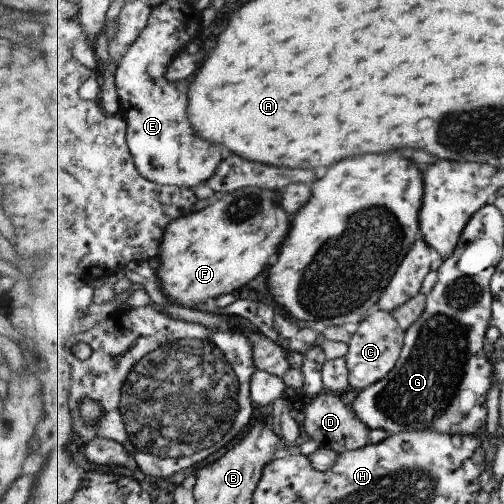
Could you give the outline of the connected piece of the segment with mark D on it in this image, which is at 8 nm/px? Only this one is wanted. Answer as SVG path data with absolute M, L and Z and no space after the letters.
M328 390L313 398L303 409L305 413L302 429L304 437L316 440L319 447L333 448L339 453L365 448L371 442L370 426L355 414L352 407L345 406L340 399L338 393L331 393Z

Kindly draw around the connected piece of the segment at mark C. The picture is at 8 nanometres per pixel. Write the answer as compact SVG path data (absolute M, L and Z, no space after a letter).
M379 308L371 312L354 329L355 333L348 344L345 355L350 372L350 386L364 391L379 380L383 380L397 366L401 358L406 331L393 318L391 312Z

